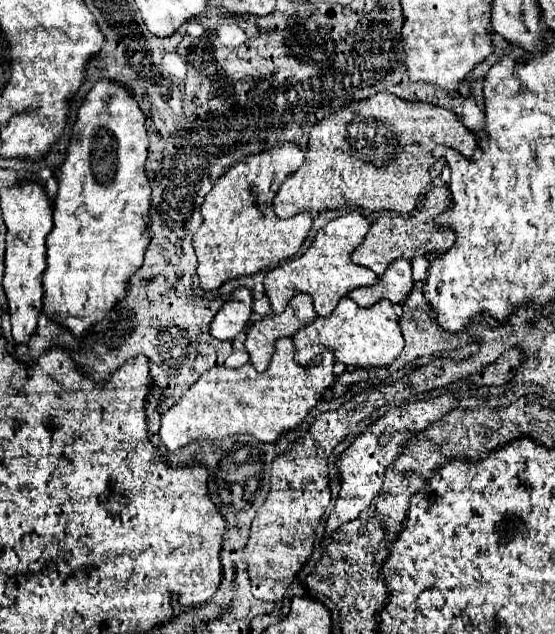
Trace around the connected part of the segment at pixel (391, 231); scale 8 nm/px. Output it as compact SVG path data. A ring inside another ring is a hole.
M443 184L443 186L433 186L425 196L423 196L423 204L421 208L413 214L413 222L409 226L401 226L401 224L389 224L389 222L375 222L371 224L369 232L367 232L367 238L363 238L363 242L357 246L357 250L353 250L351 254L351 260L355 264L361 264L361 266L367 266L371 268L373 272L377 272L377 276L383 274L383 270L395 260L395 258L413 258L415 254L427 254L427 252L445 252L451 242L455 242L455 234L451 228L443 228L443 226L437 226L437 224L427 224L427 222L433 222L437 214L441 214L447 204L449 204L449 188Z

